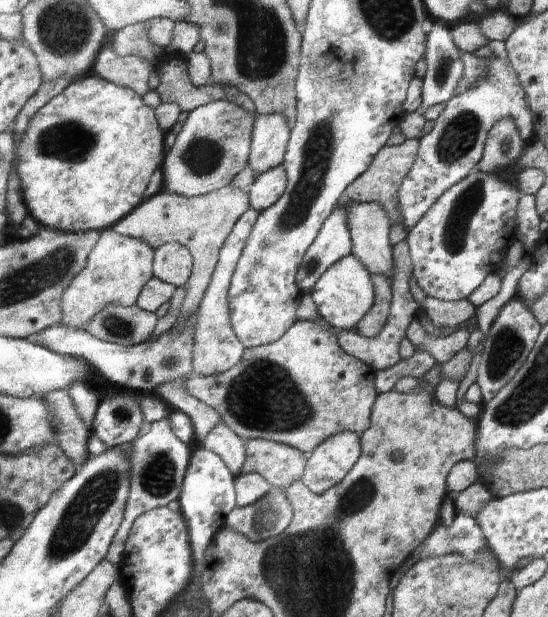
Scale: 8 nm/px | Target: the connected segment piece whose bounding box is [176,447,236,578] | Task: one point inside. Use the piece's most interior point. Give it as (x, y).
(207, 497)

